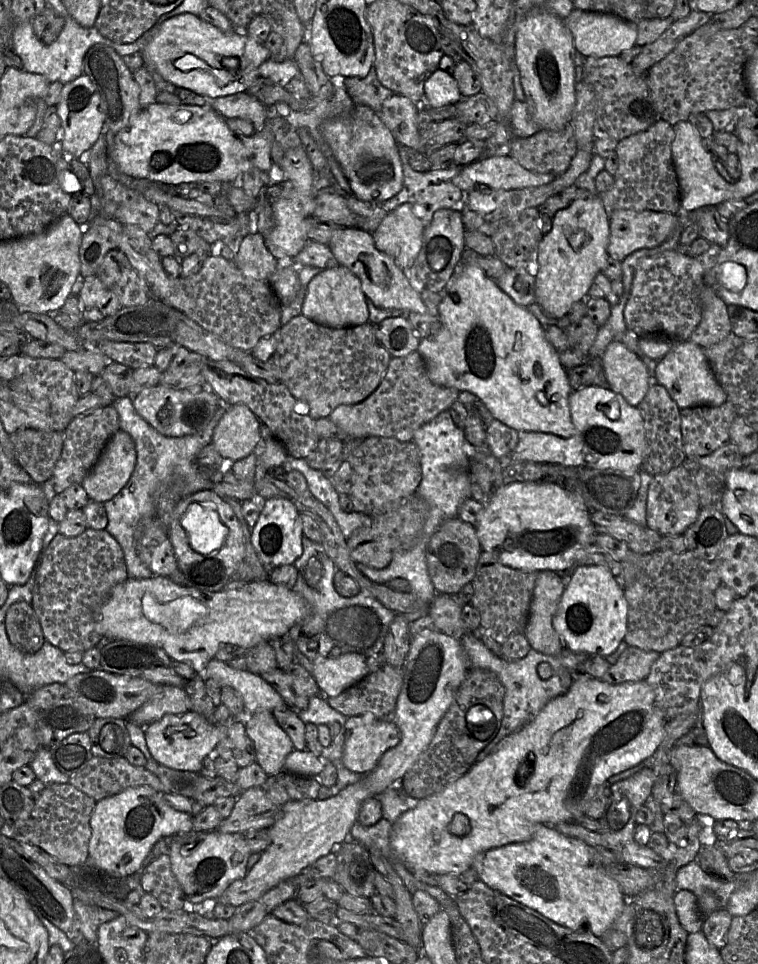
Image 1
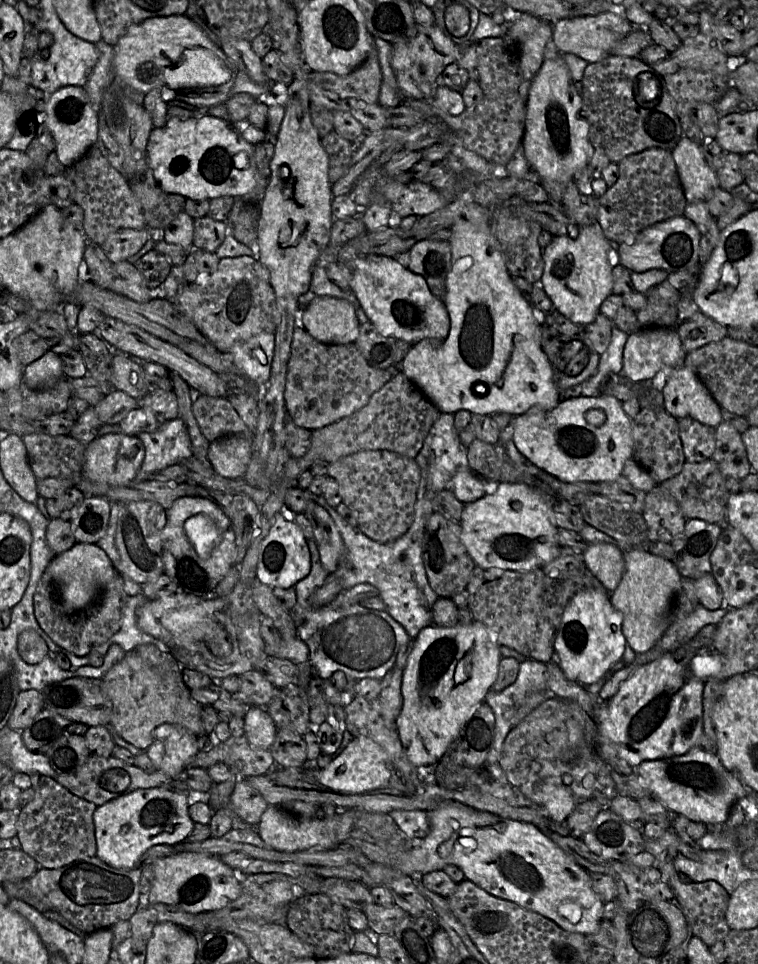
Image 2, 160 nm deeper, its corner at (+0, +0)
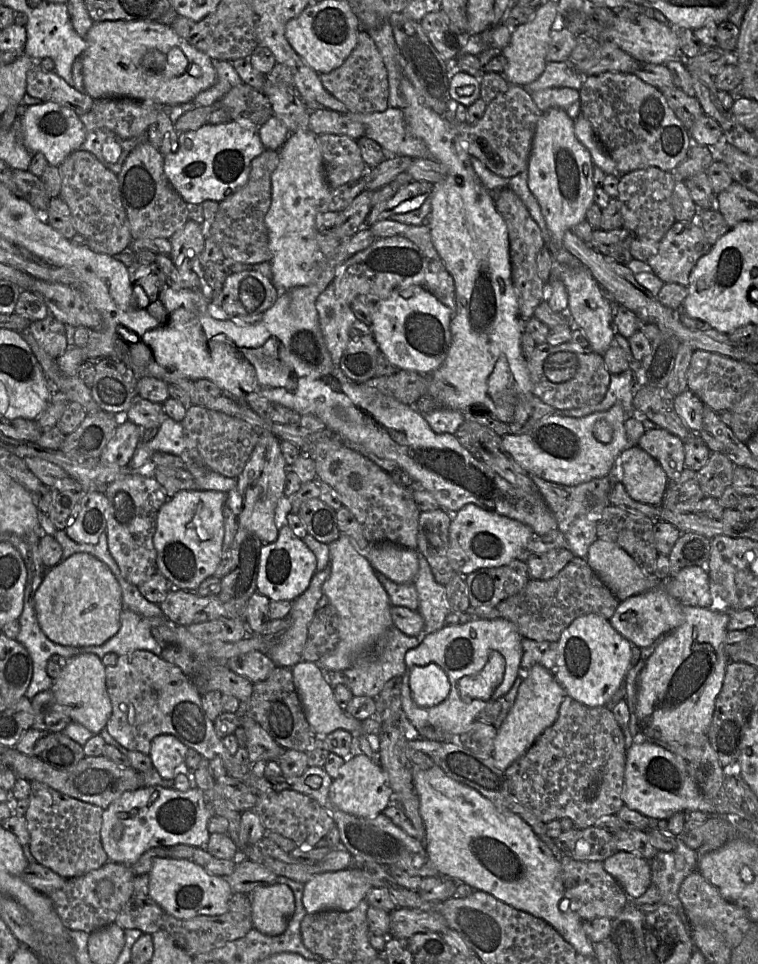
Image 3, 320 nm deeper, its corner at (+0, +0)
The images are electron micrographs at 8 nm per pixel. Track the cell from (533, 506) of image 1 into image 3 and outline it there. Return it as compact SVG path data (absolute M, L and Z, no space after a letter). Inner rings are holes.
M466 504L452 515L447 557L455 572L466 577L479 569L505 566L518 559L534 534L530 527L521 522L484 510L475 504Z

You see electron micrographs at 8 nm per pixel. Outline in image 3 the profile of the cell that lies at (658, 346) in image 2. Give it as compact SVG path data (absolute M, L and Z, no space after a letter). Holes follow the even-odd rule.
M620 404L580 418L553 414L539 420L526 433L504 435L502 444L529 475L557 484L576 486L607 476L619 454L632 445L625 431L625 420L628 417ZM597 421L605 421L611 426L612 437L609 442L603 443L594 436L593 428Z

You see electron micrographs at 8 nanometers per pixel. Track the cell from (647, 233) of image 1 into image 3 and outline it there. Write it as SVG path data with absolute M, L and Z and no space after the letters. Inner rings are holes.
M696 220L676 221L661 239L657 253L646 262L652 268L652 272L664 283L672 282L688 286L694 266L711 246Z

